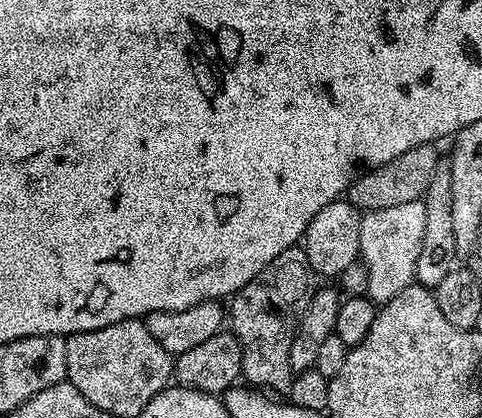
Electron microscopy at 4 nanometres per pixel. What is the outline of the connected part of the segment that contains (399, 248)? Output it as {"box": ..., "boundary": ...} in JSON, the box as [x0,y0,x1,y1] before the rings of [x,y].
{"box":[360,201,426,304],"boundary":[[[423,201],[394,204],[394,208],[367,211],[360,219],[360,256],[368,273],[367,297],[376,304],[394,300],[402,288],[416,282],[418,252],[426,232],[426,208]]]}

